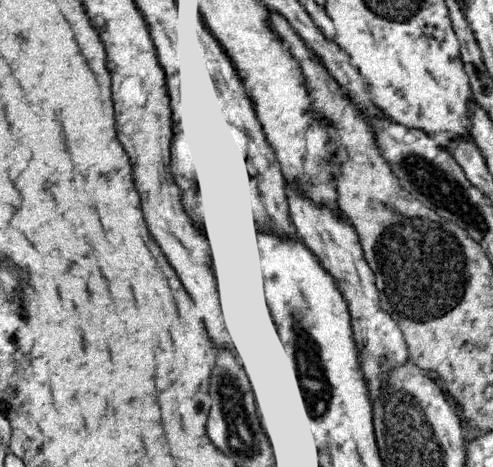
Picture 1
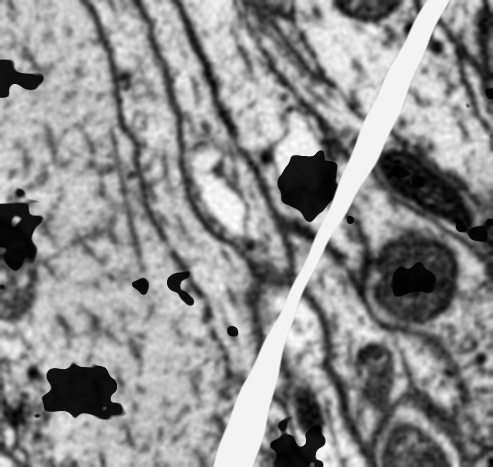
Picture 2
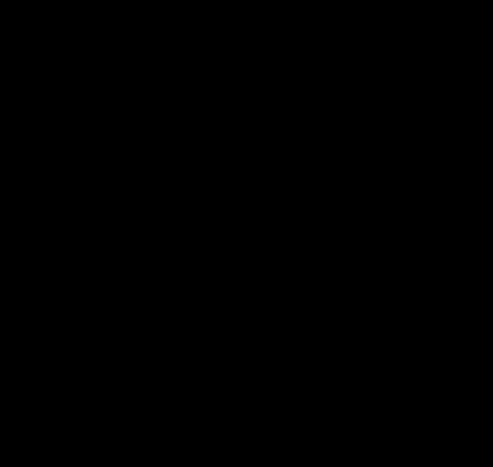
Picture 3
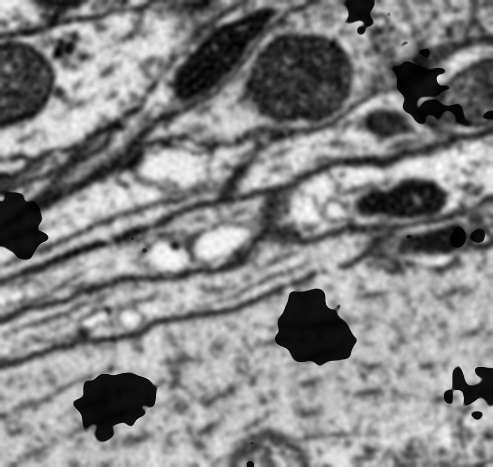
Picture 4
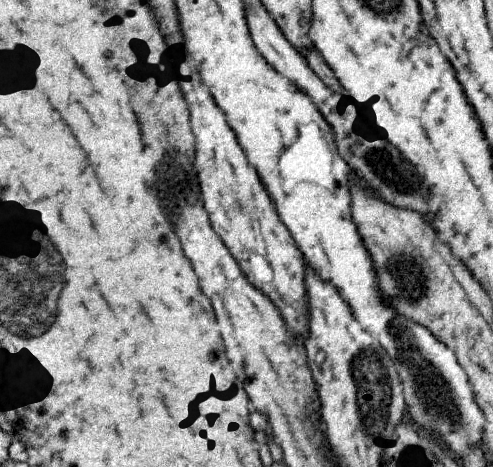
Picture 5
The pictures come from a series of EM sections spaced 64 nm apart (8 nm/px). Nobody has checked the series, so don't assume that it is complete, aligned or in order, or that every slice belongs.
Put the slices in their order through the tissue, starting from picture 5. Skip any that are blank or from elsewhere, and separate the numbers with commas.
5, 2, 4, 1

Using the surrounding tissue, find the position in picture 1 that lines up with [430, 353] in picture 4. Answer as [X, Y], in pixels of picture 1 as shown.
[130, 430]

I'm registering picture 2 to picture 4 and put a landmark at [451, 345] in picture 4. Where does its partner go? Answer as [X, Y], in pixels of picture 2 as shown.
[143, 442]

